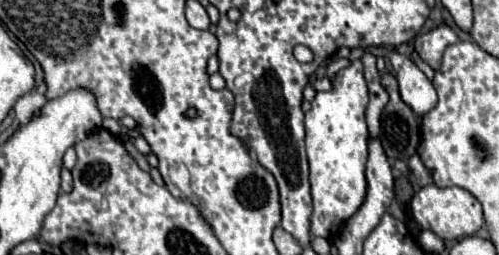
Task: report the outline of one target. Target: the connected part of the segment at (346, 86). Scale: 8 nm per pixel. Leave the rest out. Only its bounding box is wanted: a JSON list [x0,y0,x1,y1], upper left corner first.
[305,61,367,239]

